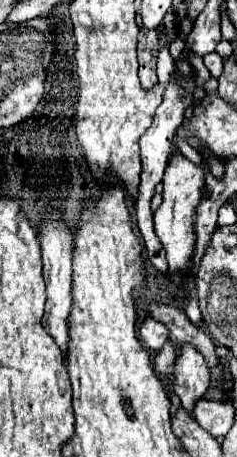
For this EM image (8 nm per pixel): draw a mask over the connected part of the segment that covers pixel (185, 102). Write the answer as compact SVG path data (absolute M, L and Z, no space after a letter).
M170 82L166 86L164 92L164 100L156 110L154 122L152 126L144 132L144 136L140 138L140 156L142 156L142 174L140 174L140 186L138 186L138 196L136 196L136 218L138 218L138 228L140 234L144 238L144 246L146 246L146 254L148 260L156 266L156 270L160 274L168 272L168 264L166 264L166 256L164 256L164 248L154 232L154 222L152 222L152 210L150 210L150 200L154 196L154 188L158 182L162 182L164 176L164 168L168 166L168 152L170 152L170 140L176 134L176 128L184 122L184 110L192 106L192 94L186 94L176 82Z

